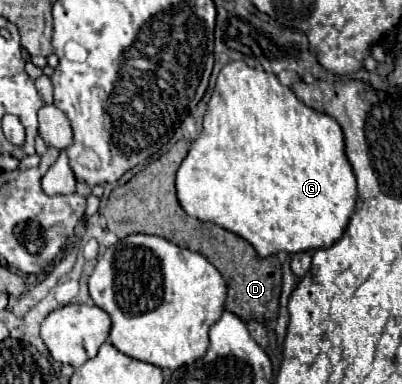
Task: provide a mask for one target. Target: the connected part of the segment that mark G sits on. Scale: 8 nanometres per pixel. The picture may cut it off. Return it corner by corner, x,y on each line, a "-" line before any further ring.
234,61
222,67
214,93
210,97
208,103
208,111
204,117
204,129
200,133
200,137
196,141
192,141
192,147
186,155
186,159
182,161
178,173
176,173
176,193
178,193
178,201
182,205
182,209
190,215
196,217
200,221
210,221
216,223
236,235
240,235
242,239
246,239
260,257
268,257
268,255
276,255
280,251
294,255
294,253
304,253
304,251
316,251
316,249
326,249
332,247
342,235
344,235
344,227
350,221
350,215
354,213
354,205
356,205
356,177
354,171
348,163
346,151
344,151
344,133
342,127
338,125
336,119
332,119
326,113
318,113
310,107
306,107
294,93
290,87
280,85
280,81
276,79
276,75
266,73
266,71
258,71
248,67
244,61

